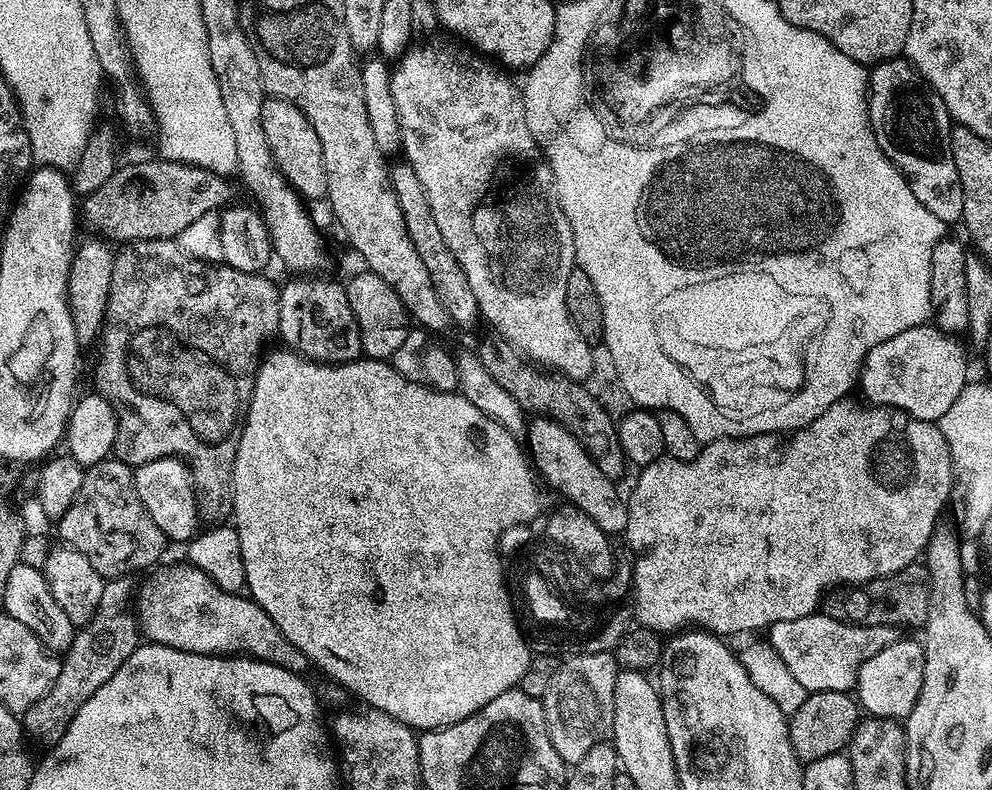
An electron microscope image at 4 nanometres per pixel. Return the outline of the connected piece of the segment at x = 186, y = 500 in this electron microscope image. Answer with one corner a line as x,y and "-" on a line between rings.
167,456
154,462
137,464
132,474
132,485
136,488
142,506
146,506
146,514
150,514
150,518
158,522
158,530
162,530
162,534
167,536
169,541
187,542
197,535
202,521
196,505
192,471
184,461
177,460
175,456

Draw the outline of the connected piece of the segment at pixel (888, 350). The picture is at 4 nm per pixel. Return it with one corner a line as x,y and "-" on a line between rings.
925,322
878,342
866,354
858,373
858,392
860,388
872,406
897,408
919,420
945,419
950,406
965,395
964,383
968,380
968,356
956,340
953,333

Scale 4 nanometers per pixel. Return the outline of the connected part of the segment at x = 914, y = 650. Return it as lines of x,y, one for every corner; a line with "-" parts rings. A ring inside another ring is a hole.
898,638
862,662
856,678
856,698
861,709
875,719
904,720
918,702
924,677
924,646
919,639

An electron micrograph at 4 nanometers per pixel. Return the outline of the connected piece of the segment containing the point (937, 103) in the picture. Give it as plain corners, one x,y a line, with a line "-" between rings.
907,59
883,60
868,74
868,121
878,146
890,158
892,165
908,180
914,198
941,220
945,226
959,225
962,221
962,182
958,178
958,166
952,157
953,121
948,115
942,98
925,82

